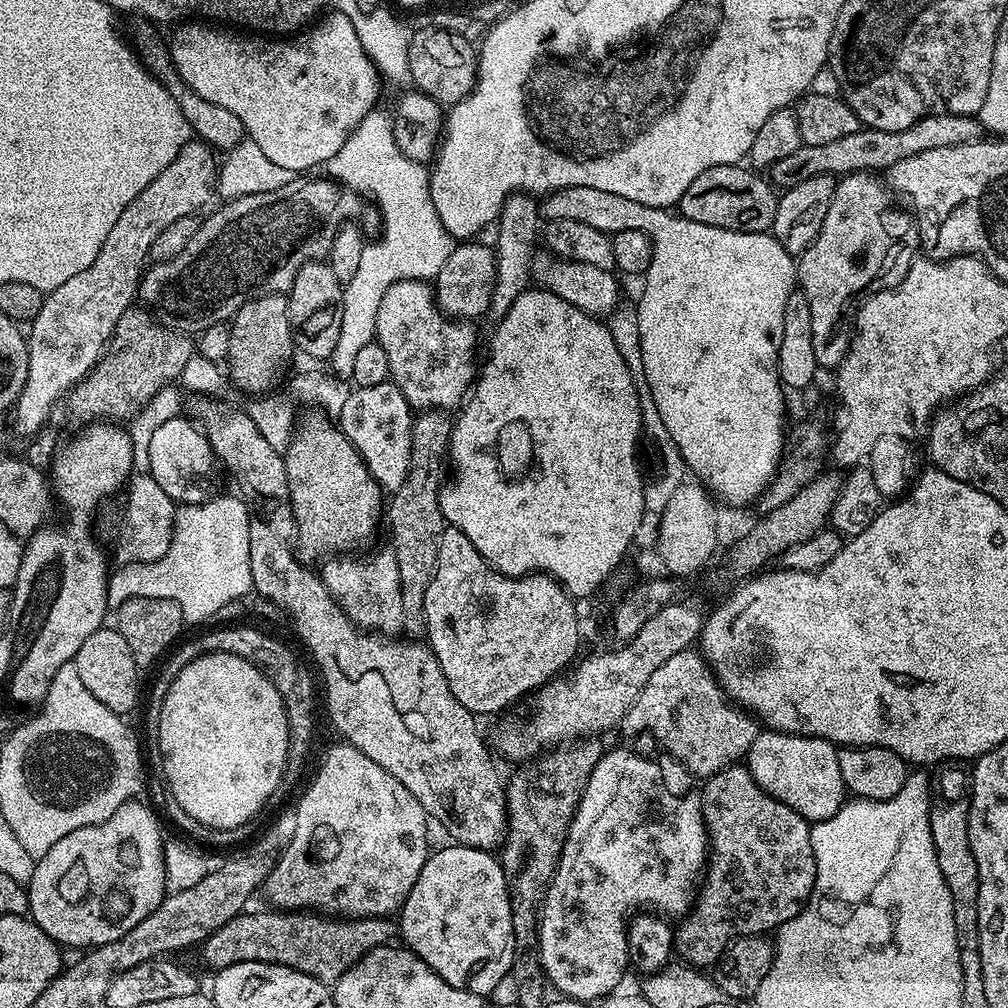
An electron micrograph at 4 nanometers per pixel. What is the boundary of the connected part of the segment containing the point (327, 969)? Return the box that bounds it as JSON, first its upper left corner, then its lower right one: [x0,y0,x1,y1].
[202,910,394,985]

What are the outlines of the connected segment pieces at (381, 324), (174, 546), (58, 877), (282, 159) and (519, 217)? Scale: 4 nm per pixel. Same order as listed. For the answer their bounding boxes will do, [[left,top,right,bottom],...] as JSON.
[[375,280,478,410],[108,495,253,625],[26,800,166,950],[170,10,382,174],[490,194,542,318]]

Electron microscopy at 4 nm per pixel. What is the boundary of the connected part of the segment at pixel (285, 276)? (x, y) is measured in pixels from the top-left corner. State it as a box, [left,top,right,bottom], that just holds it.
[138,178,365,334]

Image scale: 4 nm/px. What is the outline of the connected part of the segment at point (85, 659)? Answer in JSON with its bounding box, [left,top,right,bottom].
[74,626,141,714]

